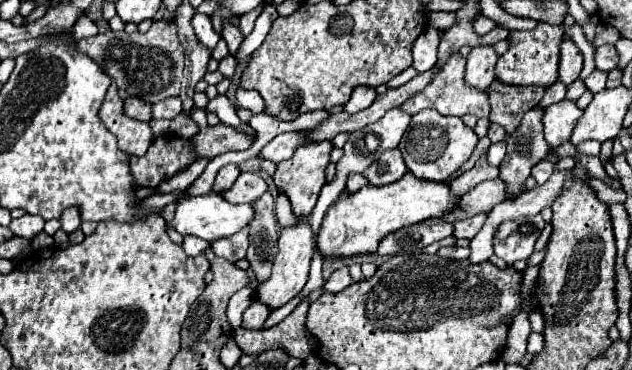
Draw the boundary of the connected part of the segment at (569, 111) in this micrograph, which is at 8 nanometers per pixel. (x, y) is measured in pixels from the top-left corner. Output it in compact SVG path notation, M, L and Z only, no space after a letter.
M563 99L543 109L543 127L545 127L545 141L551 147L567 143L577 119L581 117L581 109L571 99Z

